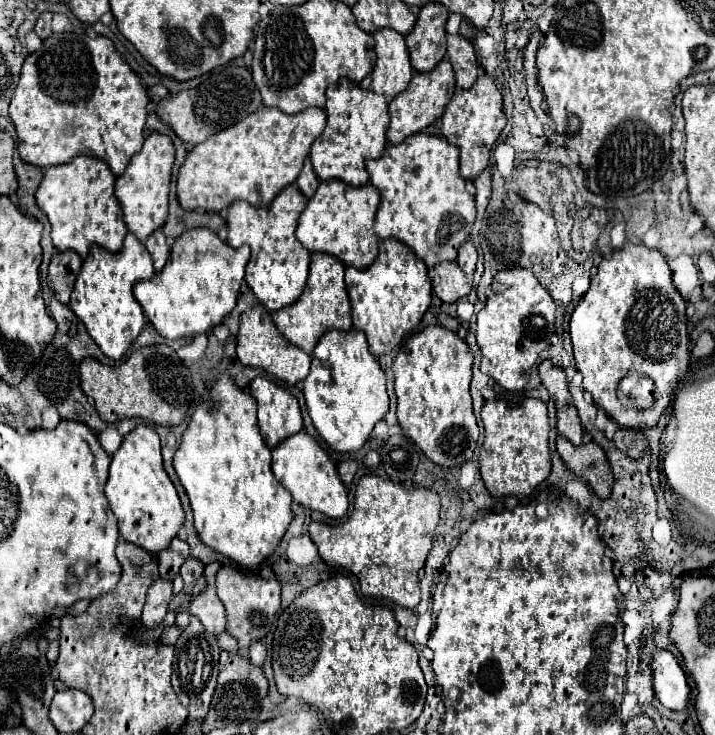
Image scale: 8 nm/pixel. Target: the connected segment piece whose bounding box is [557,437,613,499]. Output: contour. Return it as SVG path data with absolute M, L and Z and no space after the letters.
M557 437L557 453L561 455L569 471L583 479L599 499L607 499L611 495L613 475L607 457L597 443L591 441L575 447L565 437Z

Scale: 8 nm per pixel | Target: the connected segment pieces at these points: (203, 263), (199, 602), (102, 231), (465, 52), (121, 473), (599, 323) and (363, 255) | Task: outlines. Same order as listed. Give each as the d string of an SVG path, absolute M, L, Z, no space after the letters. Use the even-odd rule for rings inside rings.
M207 227L191 229L191 231L185 231L179 239L175 239L175 243L171 245L169 261L165 263L163 271L155 273L153 279L135 283L133 295L141 303L145 315L149 317L149 321L153 323L153 327L157 329L157 333L161 337L167 337L167 339L195 337L197 333L211 331L235 307L239 287L243 283L243 273L245 273L247 259L249 259L249 247L247 245L243 245L241 249L235 249L229 243L221 241L217 237L217 233L213 233Z
M217 561L205 565L205 577L207 577L207 587L205 591L201 591L189 605L189 613L195 615L209 633L213 633L215 637L221 635L227 627L227 615L225 615L225 607L219 601L219 597L215 595L215 573L221 565Z
M79 155L69 163L45 169L35 199L51 223L53 245L59 251L73 249L85 259L93 243L101 245L111 253L121 249L123 239L127 235L127 227L113 185L115 185L115 175L111 173L109 165L97 157Z
M447 35L447 59L453 65L457 87L467 89L477 79L477 57L473 45L461 35Z
M151 425L135 427L131 433L125 435L117 453L113 453L105 497L119 521L119 533L145 551L163 551L181 529L185 513L179 495L163 469L159 435Z
M627 241L623 249L613 251L601 261L589 291L571 313L571 341L577 371L583 375L583 389L593 395L597 407L605 411L619 427L655 427L663 411L671 405L673 391L687 375L689 367L689 333L685 301L671 283L671 269L657 249ZM627 377L627 395L617 391L619 381Z
M339 179L321 181L317 193L309 199L307 207L299 217L297 239L311 253L321 251L335 255L345 265L353 265L357 269L369 267L375 261L379 247L379 237L373 231L373 219L377 207L379 207L379 191L377 187L371 187L371 183L363 187L353 187Z

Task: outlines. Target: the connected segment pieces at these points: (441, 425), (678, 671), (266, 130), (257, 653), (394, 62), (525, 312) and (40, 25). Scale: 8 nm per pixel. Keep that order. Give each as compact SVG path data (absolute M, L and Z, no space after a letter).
M429 325L411 335L393 359L397 419L407 437L441 467L467 463L477 447L479 427L471 409L469 383L473 377L473 351L459 335L441 325Z
M657 651L651 659L651 671L655 697L661 701L661 705L673 711L683 711L691 689L677 657L671 651Z
M261 107L255 113L241 119L239 123L211 135L207 141L195 145L187 153L185 163L181 165L179 179L177 179L177 195L179 195L181 207L221 211L223 207L229 207L237 199L243 199L255 207L269 205L283 187L287 187L299 177L303 161L309 155L309 147L323 133L325 121L327 121L325 109L319 109L319 107L309 107L297 115L287 115L275 107Z
M253 641L249 645L249 661L255 663L257 667L263 665L263 661L265 661L265 645L261 641Z
M377 29L375 39L375 67L359 83L363 89L373 89L379 95L395 97L407 87L413 77L413 67L409 63L409 51L405 37L395 29Z
M507 269L499 271L491 283L491 295L487 297L485 307L477 313L477 345L481 347L481 373L495 379L503 389L519 391L527 385L531 367L539 359L539 353L549 347L549 339L555 333L555 303L545 287L529 269Z
M45 11L43 15L39 15L39 19L35 23L35 33L41 39L47 39L51 35L51 11Z

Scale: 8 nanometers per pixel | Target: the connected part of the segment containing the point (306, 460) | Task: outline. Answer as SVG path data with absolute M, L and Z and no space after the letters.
M299 431L289 439L285 439L283 443L279 443L273 449L271 467L275 479L293 495L293 501L297 501L299 505L309 507L313 511L321 511L333 519L339 519L347 513L349 507L347 489L339 479L337 466L309 433Z

